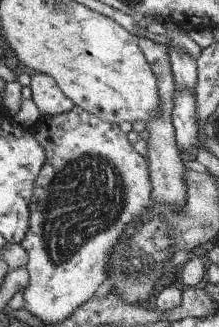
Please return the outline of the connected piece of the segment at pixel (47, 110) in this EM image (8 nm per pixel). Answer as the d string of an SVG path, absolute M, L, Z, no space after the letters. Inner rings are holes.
M31 73L31 100L35 103L40 114L63 114L69 112L73 103L58 89L55 81L46 74Z

